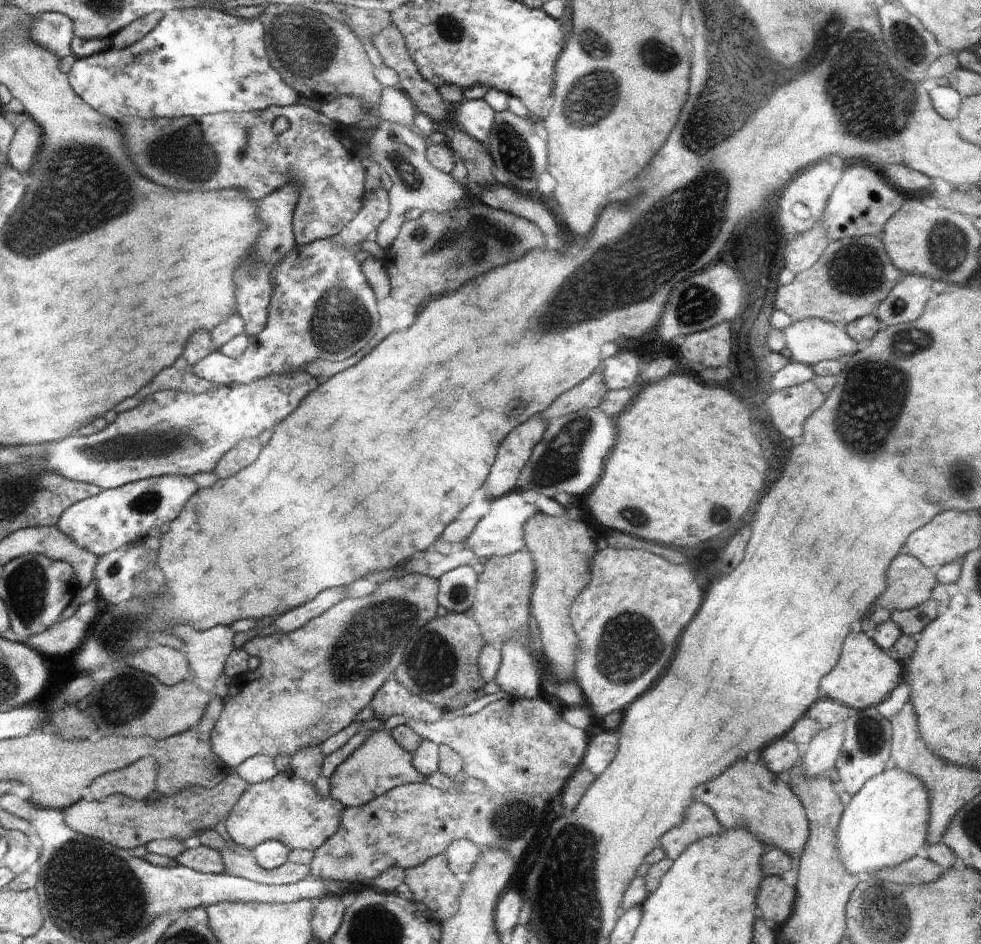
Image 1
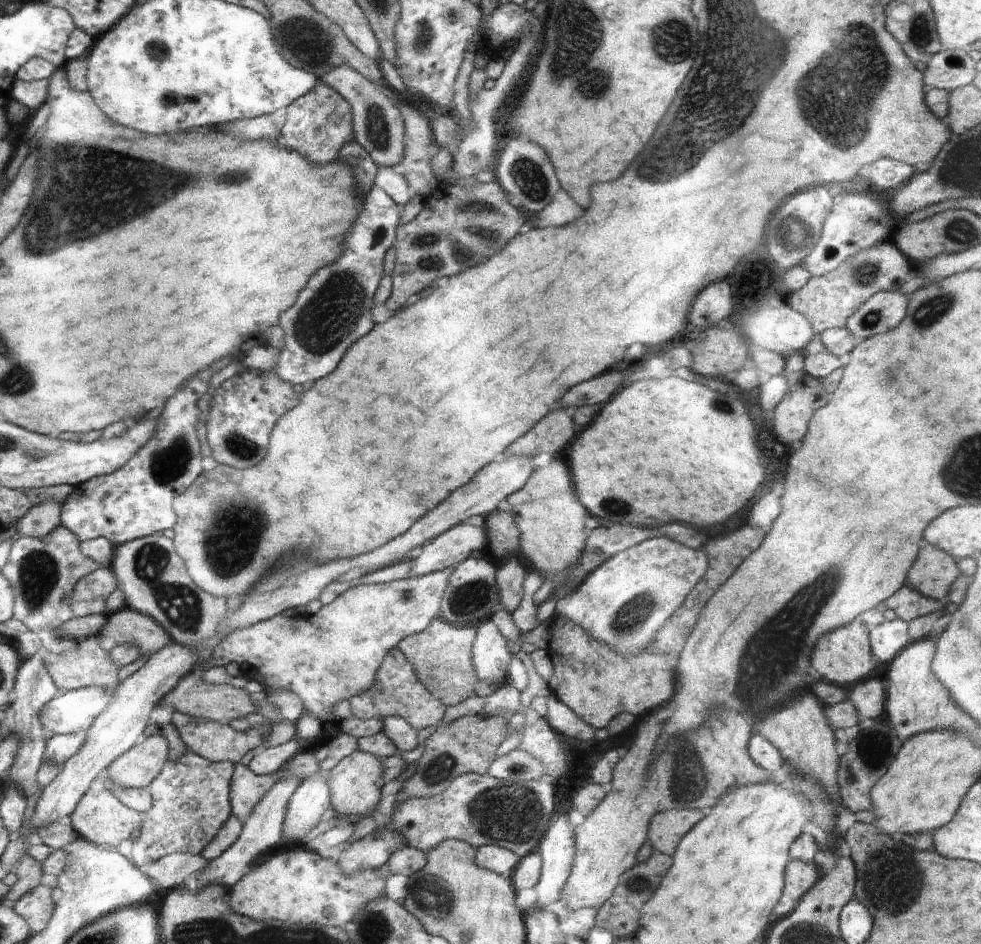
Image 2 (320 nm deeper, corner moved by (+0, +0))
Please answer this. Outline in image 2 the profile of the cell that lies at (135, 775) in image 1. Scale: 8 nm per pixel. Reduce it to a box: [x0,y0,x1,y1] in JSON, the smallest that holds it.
[105,734,168,789]

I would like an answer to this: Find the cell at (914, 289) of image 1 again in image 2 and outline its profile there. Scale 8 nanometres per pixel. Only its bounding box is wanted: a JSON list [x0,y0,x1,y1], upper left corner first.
[846,292,906,342]

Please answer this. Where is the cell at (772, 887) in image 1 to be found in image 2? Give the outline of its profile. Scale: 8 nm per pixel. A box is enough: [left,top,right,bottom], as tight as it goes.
[774,860,818,918]

